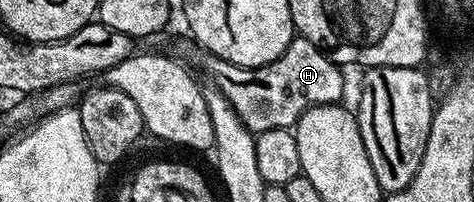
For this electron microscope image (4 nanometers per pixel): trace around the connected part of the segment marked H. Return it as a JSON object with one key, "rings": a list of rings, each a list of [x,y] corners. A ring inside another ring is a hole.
{"rings":[[[297,35],[274,62],[247,68],[226,62],[211,54],[201,55],[200,68],[209,76],[211,87],[217,88],[234,106],[238,118],[255,134],[266,130],[292,128],[298,118],[313,104],[340,104],[344,96],[341,65],[335,64],[323,50],[305,36]]]}

